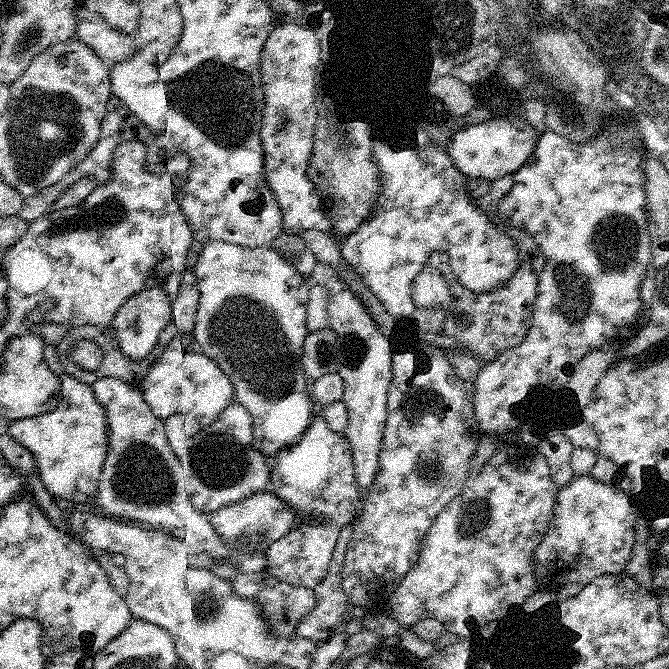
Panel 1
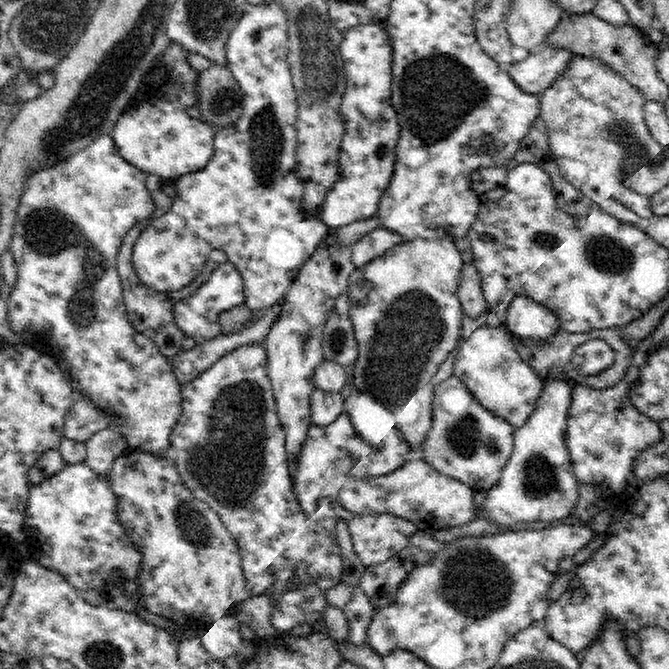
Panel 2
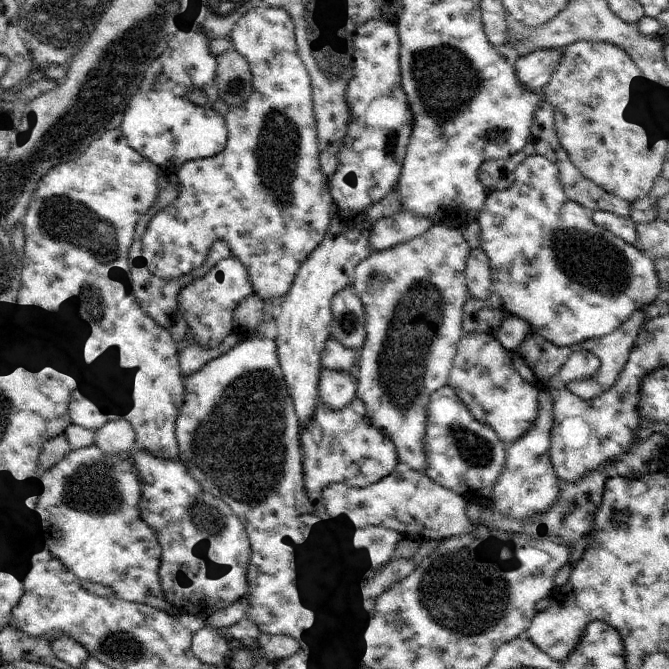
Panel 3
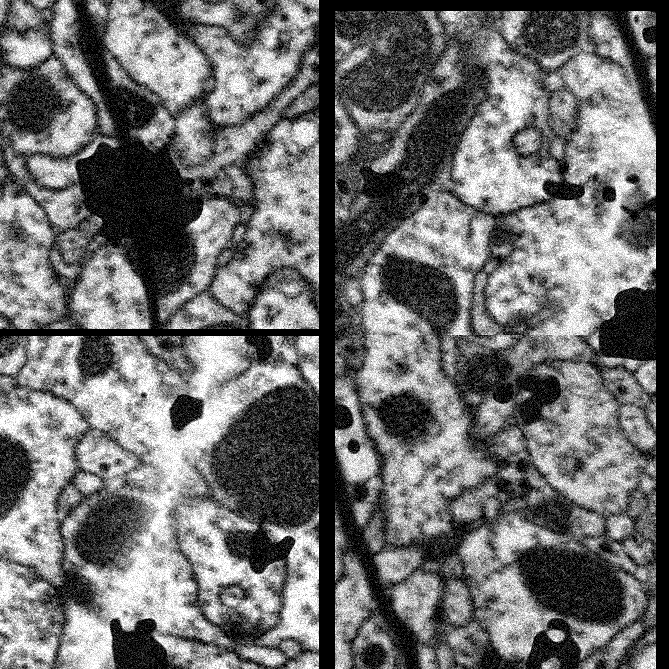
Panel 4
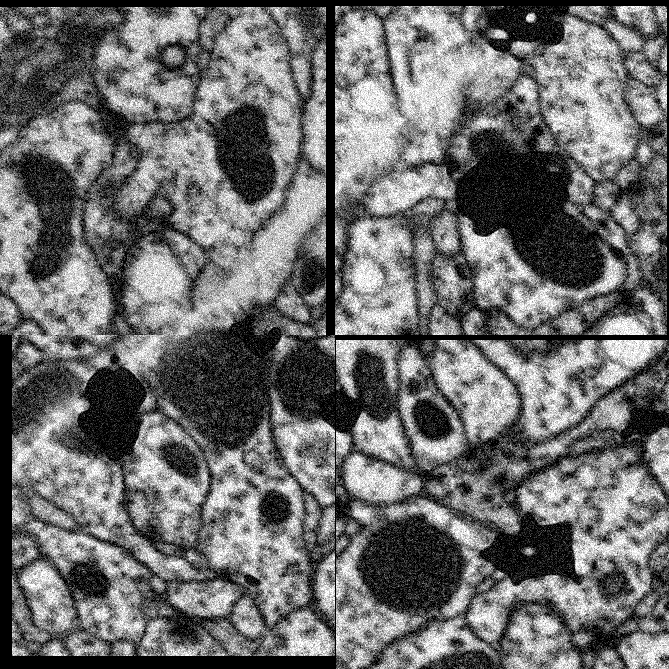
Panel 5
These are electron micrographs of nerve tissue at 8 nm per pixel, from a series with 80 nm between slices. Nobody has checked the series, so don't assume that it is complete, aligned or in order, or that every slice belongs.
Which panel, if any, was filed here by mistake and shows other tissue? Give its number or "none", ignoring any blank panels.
none

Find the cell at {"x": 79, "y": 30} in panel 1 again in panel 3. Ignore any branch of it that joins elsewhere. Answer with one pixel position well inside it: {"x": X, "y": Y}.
{"x": 535, "y": 72}

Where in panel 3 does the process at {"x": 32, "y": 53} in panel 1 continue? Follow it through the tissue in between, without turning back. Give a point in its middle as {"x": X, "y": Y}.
{"x": 588, "y": 18}

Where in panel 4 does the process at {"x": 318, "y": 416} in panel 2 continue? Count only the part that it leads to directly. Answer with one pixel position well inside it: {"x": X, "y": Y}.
{"x": 25, "y": 50}

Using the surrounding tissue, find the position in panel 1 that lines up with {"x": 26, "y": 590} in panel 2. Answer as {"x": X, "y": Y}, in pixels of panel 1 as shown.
{"x": 632, "y": 594}

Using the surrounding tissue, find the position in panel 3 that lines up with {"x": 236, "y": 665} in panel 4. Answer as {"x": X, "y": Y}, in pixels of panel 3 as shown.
{"x": 191, "y": 641}

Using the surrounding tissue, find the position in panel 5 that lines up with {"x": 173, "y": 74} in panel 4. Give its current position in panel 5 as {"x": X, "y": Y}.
{"x": 478, "y": 395}

